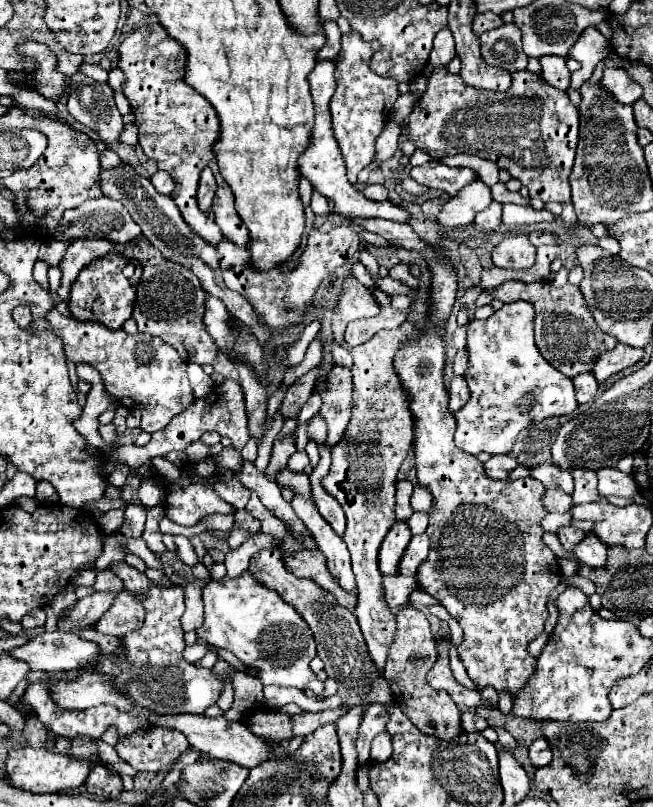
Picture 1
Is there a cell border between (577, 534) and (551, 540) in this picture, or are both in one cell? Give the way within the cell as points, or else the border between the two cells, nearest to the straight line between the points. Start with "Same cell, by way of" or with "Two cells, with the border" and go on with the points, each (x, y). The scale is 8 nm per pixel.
Two cells, with the border (557, 532), (557, 535), (559, 536), (559, 539), (561, 540), (563, 547), (566, 548), (566, 550), (568, 551), (568, 554), (574, 554)

